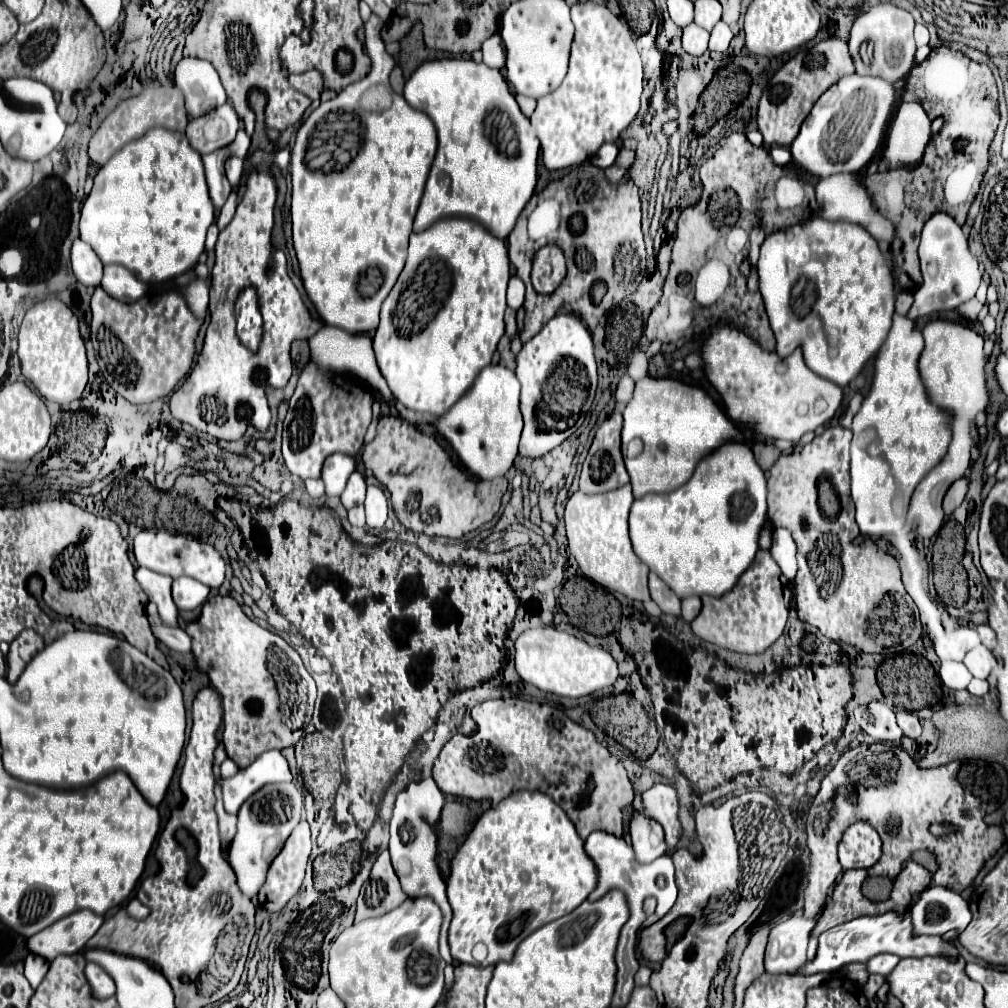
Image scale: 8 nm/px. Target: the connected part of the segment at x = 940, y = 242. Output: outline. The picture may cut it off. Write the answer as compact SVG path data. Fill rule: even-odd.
M935 212L923 226L921 230L921 242L919 242L919 260L921 260L921 274L923 274L923 284L921 288L915 292L915 302L911 304L909 312L905 316L909 316L909 320L917 320L919 316L925 314L933 314L933 312L943 312L943 310L953 310L957 306L961 306L963 302L971 300L981 284L981 272L979 272L979 264L975 260L975 256L969 252L967 246L967 236L963 234L961 226L945 212Z

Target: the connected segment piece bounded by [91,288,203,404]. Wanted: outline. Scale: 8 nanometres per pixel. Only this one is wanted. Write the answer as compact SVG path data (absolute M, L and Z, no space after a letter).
M95 288L91 298L91 342L95 346L97 332L101 326L109 328L125 344L129 354L137 360L141 374L133 386L115 384L115 390L133 404L151 404L163 396L169 396L179 380L191 372L195 358L195 340L201 328L201 320L189 310L183 294L179 290L169 290L161 294L143 296L135 304L123 304L105 294L103 288Z

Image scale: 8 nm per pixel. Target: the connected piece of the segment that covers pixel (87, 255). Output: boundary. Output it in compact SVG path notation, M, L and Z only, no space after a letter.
M79 238L73 242L73 248L71 248L71 264L81 284L99 286L103 278L103 264L95 254L95 250L91 250L91 246Z

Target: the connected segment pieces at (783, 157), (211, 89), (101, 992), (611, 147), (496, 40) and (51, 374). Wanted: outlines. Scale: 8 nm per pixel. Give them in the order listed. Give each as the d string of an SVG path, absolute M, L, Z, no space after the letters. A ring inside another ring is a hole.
M773 146L769 152L771 152L777 166L785 166L785 164L791 162L791 152L787 148L783 148L783 146Z
M183 58L175 68L175 86L183 92L185 108L193 118L227 102L219 74L207 60Z
M89 962L87 968L85 968L85 976L87 976L89 984L91 984L91 990L93 990L95 998L109 998L109 996L115 994L113 978L99 964Z
M603 144L601 148L599 148L599 152L591 158L591 162L595 164L595 166L599 166L599 168L609 168L613 162L615 162L615 158L617 158L617 154L619 154L619 146L617 144Z
M493 34L491 38L487 38L481 46L483 52L483 62L491 68L503 68L505 66L505 46L501 42L499 34Z
M45 298L27 310L19 330L17 354L23 376L39 390L45 400L63 404L81 396L87 384L85 344L79 336L79 318L59 298Z

